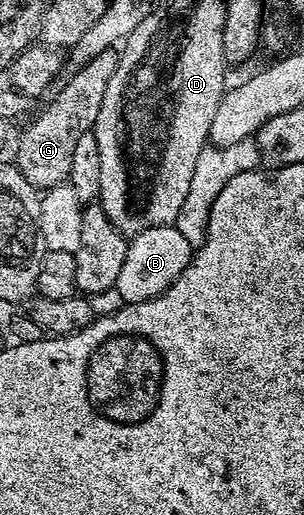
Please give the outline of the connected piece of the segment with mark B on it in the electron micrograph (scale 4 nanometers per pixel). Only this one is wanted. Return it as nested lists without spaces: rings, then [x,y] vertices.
[[[165,224],[152,230],[144,230],[128,243],[128,254],[120,270],[117,282],[118,299],[122,304],[148,302],[168,290],[176,278],[190,265],[192,246],[176,226]]]

